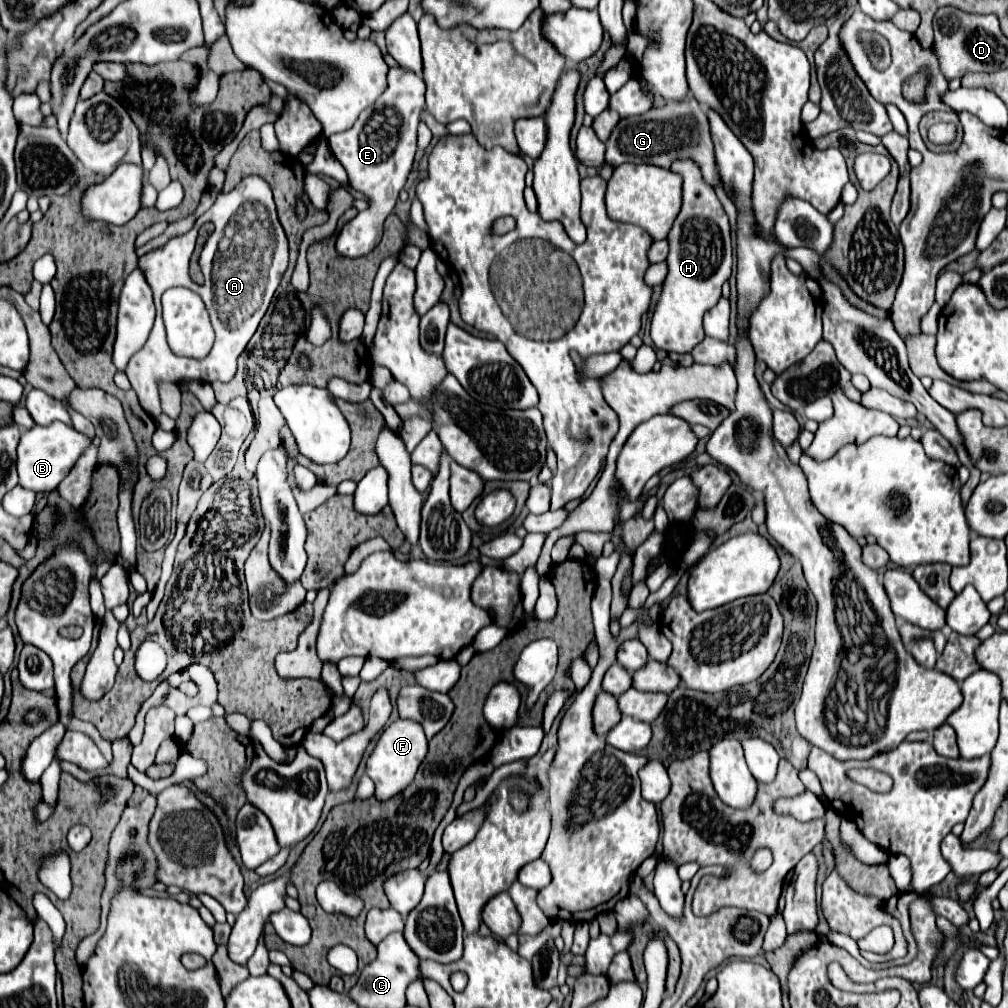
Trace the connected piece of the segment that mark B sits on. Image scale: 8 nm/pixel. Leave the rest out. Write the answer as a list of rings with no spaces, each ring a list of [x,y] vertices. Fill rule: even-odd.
[[[60,421],[48,425],[48,427],[32,427],[22,433],[18,443],[18,485],[24,489],[32,489],[36,493],[50,493],[58,487],[58,483],[70,473],[76,459],[82,455],[82,451],[90,445],[90,439],[78,433],[74,427],[68,427]]]

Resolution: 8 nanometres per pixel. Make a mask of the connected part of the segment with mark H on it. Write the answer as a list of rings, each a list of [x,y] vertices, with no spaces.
[[[676,161],[670,167],[682,175],[682,207],[666,237],[668,241],[668,275],[662,283],[662,295],[654,307],[650,335],[658,349],[690,353],[706,333],[702,327],[704,313],[722,297],[722,285],[732,273],[732,237],[728,215],[712,191],[702,181],[700,169],[694,161]]]

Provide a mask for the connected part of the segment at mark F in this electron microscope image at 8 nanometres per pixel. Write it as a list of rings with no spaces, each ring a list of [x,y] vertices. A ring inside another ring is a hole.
[[[410,719],[392,721],[380,735],[374,753],[366,763],[366,775],[376,783],[376,793],[374,793],[376,799],[386,801],[396,793],[400,793],[402,789],[406,789],[412,783],[426,753],[428,753],[428,739],[424,735],[424,729],[420,729],[416,721]]]

